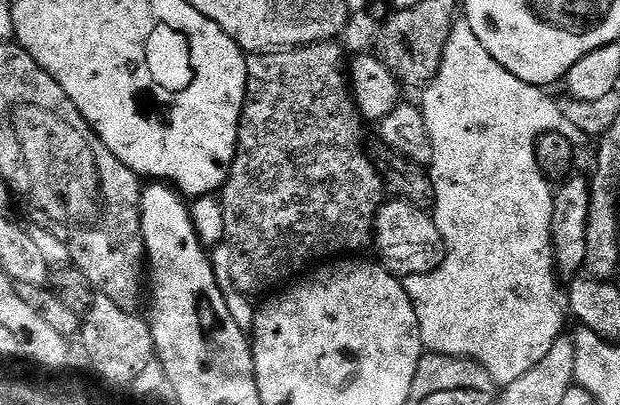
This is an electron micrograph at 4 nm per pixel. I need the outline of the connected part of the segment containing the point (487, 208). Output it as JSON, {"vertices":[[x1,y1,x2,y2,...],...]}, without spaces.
{"vertices":[[464,21,454,22,451,37,447,37,445,59,437,71,437,76,424,88,423,94,425,96,419,100,419,106,429,130,429,146,433,152,431,214,433,222,437,224,441,234,441,240,445,243,445,254,441,260,441,266,437,270,426,275,406,275,403,279,405,292,411,301,419,325,422,348,426,352,435,354,473,359,485,367,497,385,519,381,519,377,523,377,523,373,535,369,535,365,539,365,539,361,543,361,543,357,547,357,547,353,551,353,551,345,555,345,555,341,562,338,564,331,561,330,564,329,565,317,567,318,567,299,563,294,563,287,561,289,557,284,559,272,553,258,553,196,555,187,541,172,537,160,537,141,542,134,549,134,552,131,573,137,578,134,578,129,575,125,571,125,571,121,567,121,558,100,555,101,551,96,545,95,549,93,540,87,531,85,527,81,519,81,519,77,515,77,515,73,503,69,503,65,499,65,499,61,495,61,491,57,491,53,487,53,487,49,483,49,483,45,479,41,479,37,475,37,471,25]]}

